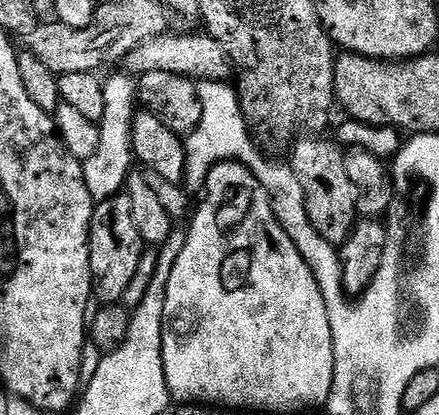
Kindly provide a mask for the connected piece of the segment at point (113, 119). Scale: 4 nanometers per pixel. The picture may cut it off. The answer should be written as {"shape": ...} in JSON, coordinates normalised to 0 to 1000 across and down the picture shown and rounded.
{"shape":[[[271,171],[264,186],[241,188],[235,217],[239,277],[221,294],[230,345],[221,345],[221,364],[212,364],[207,381],[189,390],[194,451],[203,451],[203,470],[219,489],[282,463],[289,431],[303,414],[298,299],[312,270],[312,205],[287,173]]]}

